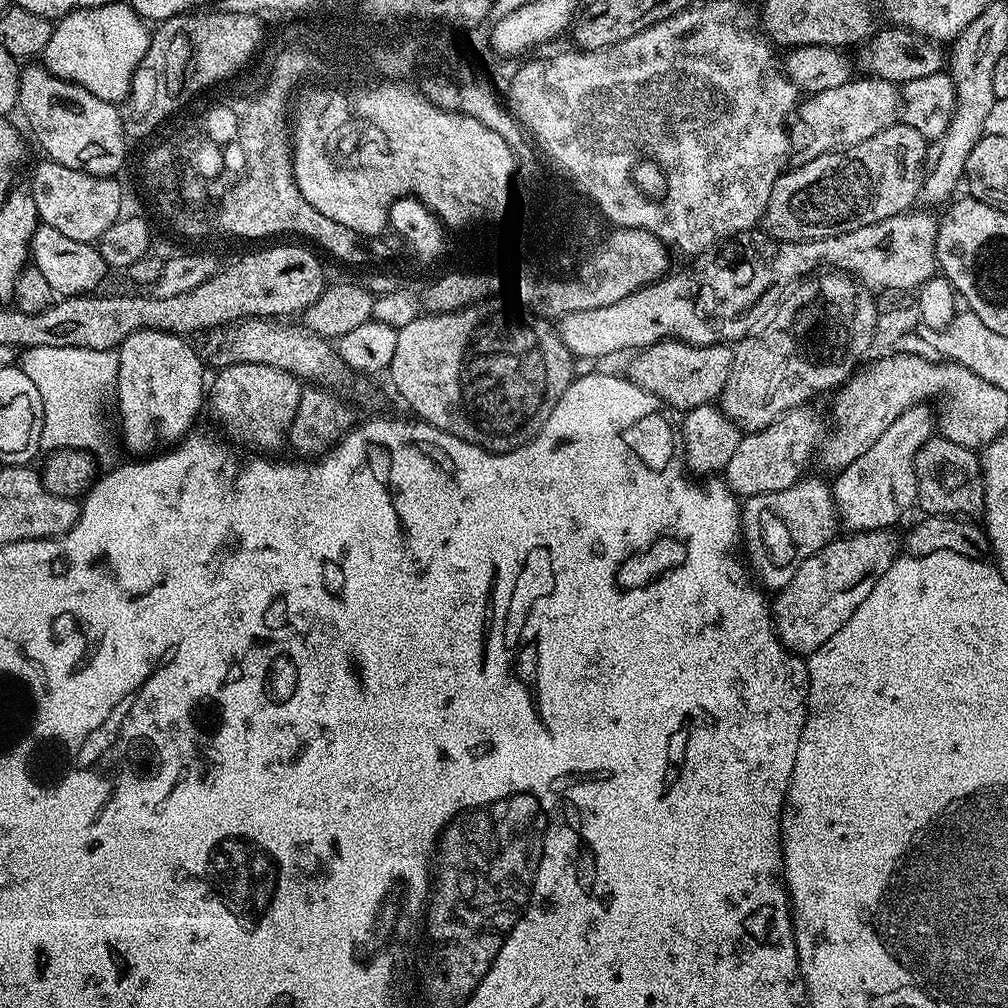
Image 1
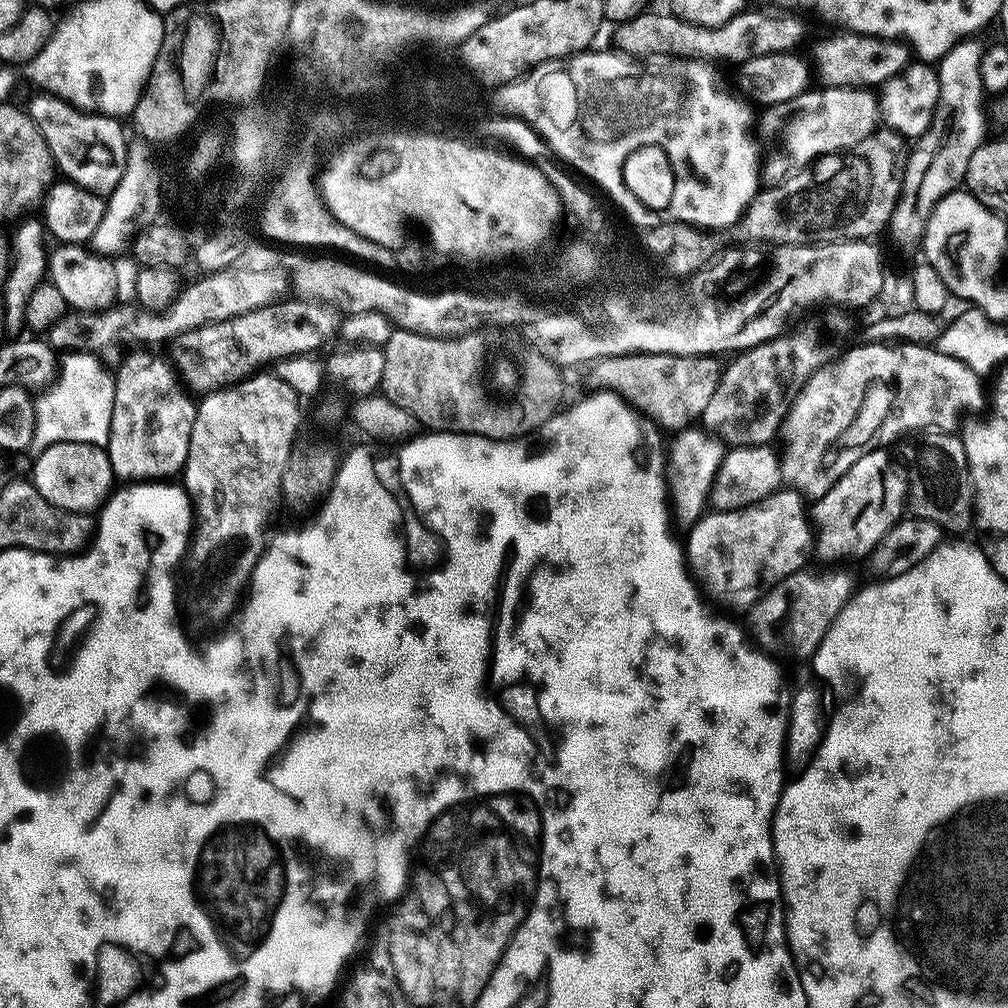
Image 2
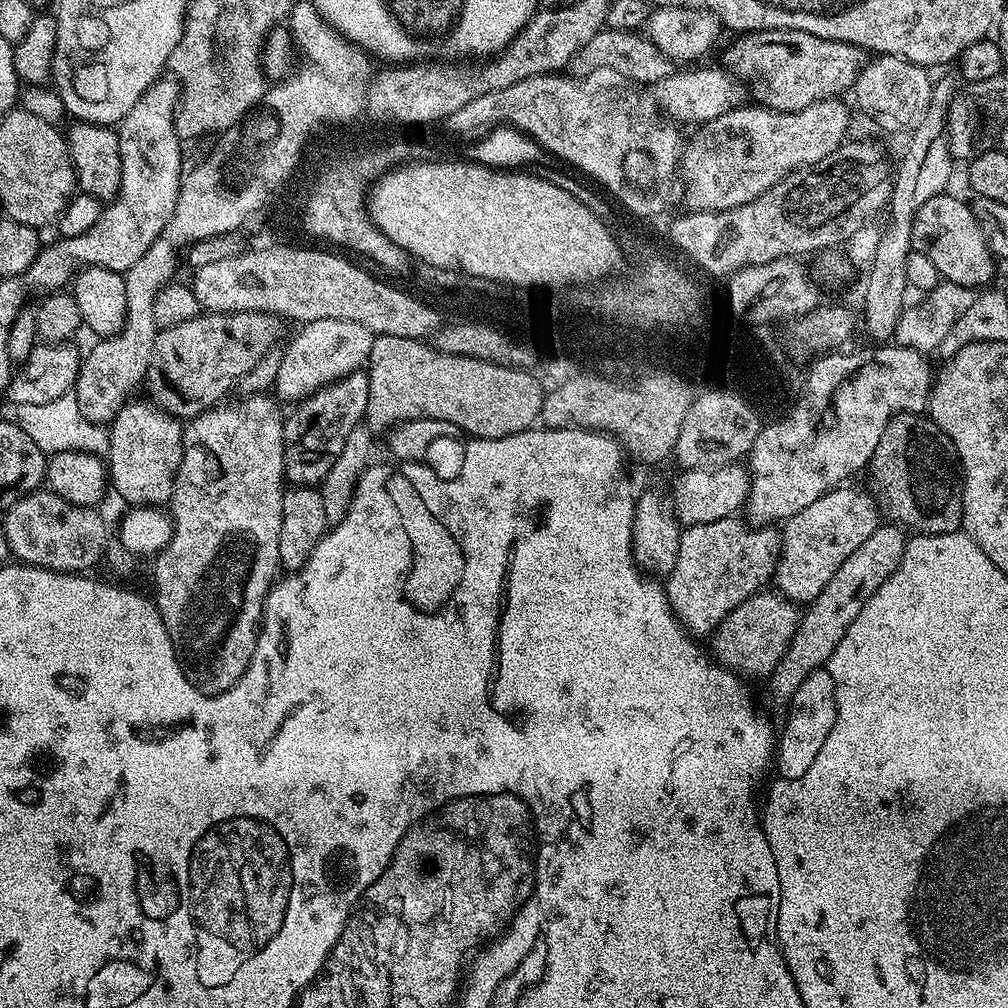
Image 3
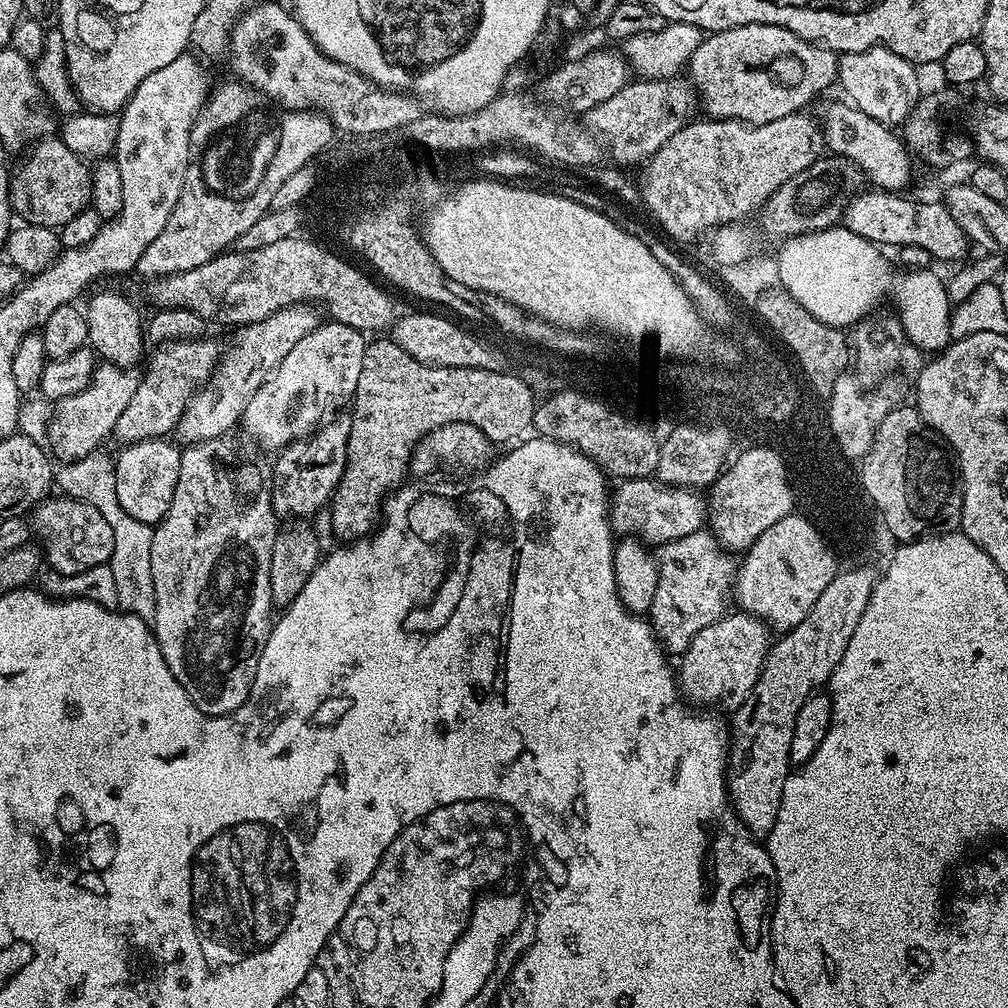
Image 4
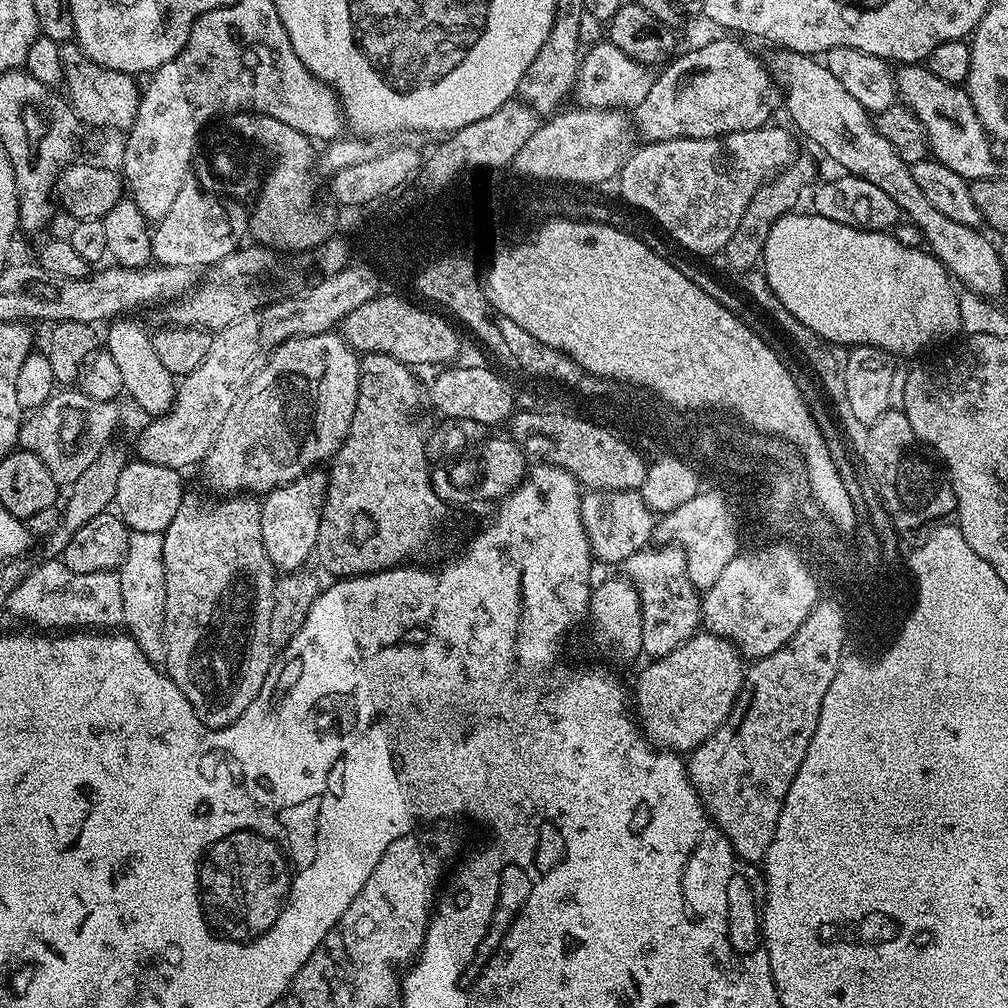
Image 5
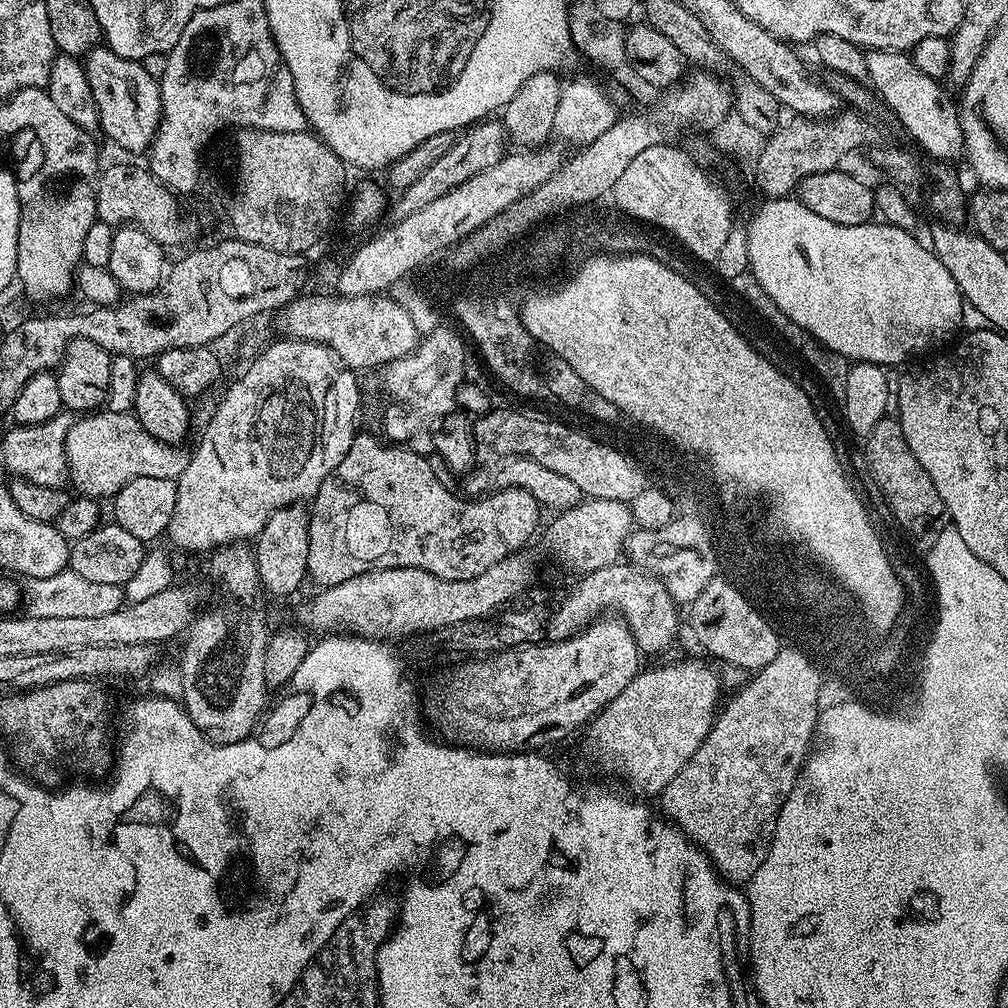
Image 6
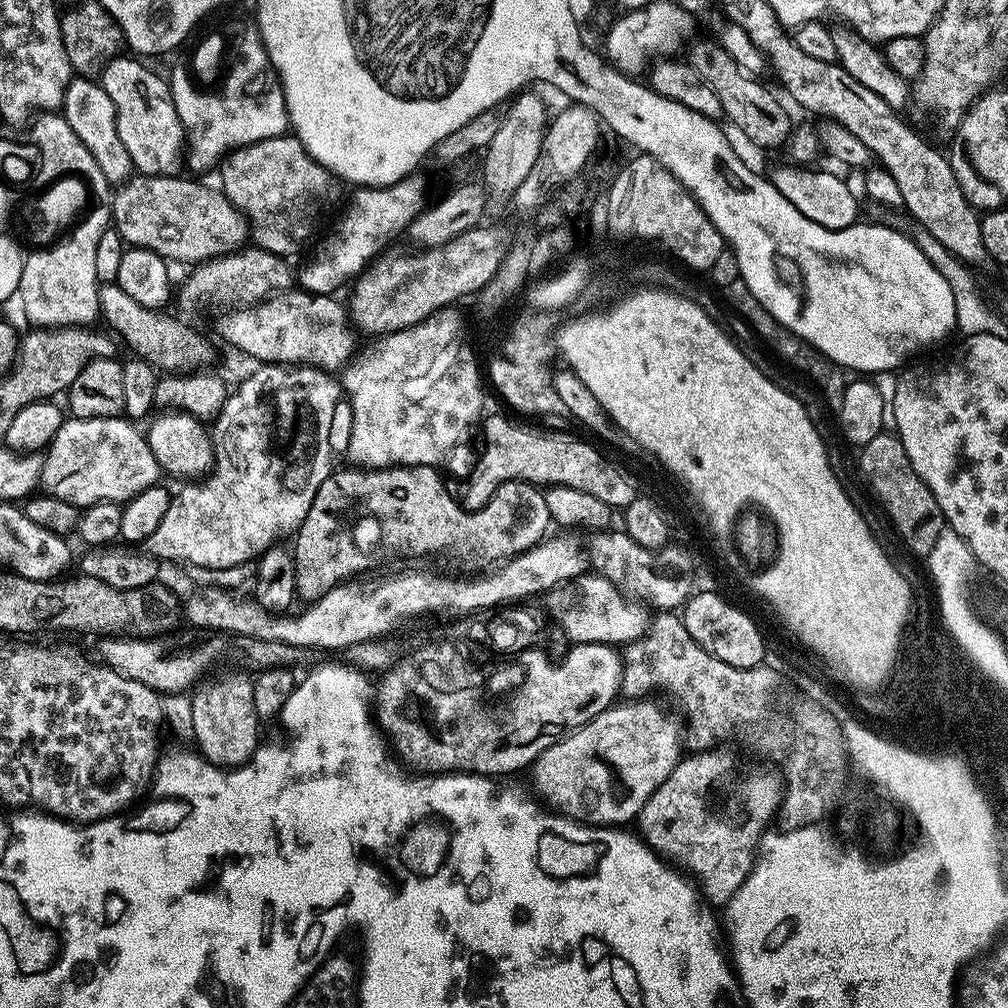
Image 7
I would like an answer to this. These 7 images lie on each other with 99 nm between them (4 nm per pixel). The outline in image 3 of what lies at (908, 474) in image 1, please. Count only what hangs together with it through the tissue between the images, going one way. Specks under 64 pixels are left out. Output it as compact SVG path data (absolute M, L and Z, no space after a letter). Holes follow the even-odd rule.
M839 486L825 492L813 504L806 506L806 510L794 514L783 525L778 559L774 564L774 588L779 595L785 596L797 606L807 606L814 598L818 598L826 582L834 578L834 574L850 558L850 554L854 554L854 550L858 550L858 546L862 546L862 542L866 542L866 538L870 538L870 534L874 534L874 530L882 523L882 512L878 507L877 497L871 491L859 492L856 488L848 487Z

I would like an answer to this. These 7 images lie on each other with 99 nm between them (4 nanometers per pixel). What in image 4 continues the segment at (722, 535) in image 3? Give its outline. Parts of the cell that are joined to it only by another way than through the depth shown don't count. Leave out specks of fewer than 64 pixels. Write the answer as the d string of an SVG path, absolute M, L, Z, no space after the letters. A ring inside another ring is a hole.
M708 530L686 534L686 538L678 538L668 544L659 545L660 581L650 609L650 623L657 640L669 653L684 653L690 646L694 634L698 634L698 630L706 630L706 626L710 626L725 615L729 607L727 604L730 604L730 593L734 588L738 567L737 561L735 559L732 561L732 558L734 558L733 553L724 548Z

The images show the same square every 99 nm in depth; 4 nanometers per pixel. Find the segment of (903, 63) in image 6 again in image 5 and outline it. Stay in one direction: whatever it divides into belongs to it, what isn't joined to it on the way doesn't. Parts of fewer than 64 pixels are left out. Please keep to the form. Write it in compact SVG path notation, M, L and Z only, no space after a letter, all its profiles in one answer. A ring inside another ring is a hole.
M905 64L895 69L894 87L899 103L920 120L931 155L935 159L950 166L954 174L969 182L997 175L998 156L994 145L988 139L988 132L982 126L967 91L960 84L943 81L927 66Z

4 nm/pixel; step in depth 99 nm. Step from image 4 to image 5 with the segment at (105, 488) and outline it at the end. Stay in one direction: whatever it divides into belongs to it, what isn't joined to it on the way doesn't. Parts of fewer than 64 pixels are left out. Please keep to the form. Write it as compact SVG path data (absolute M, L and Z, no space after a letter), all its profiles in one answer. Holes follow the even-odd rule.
M131 531L128 536L127 552L123 562L120 564L118 574L120 576L120 587L122 595L123 625L130 627L129 633L136 645L142 650L151 664L162 668L165 667L166 644L164 634L165 616L165 566L162 562L162 542L161 533L138 533Z

